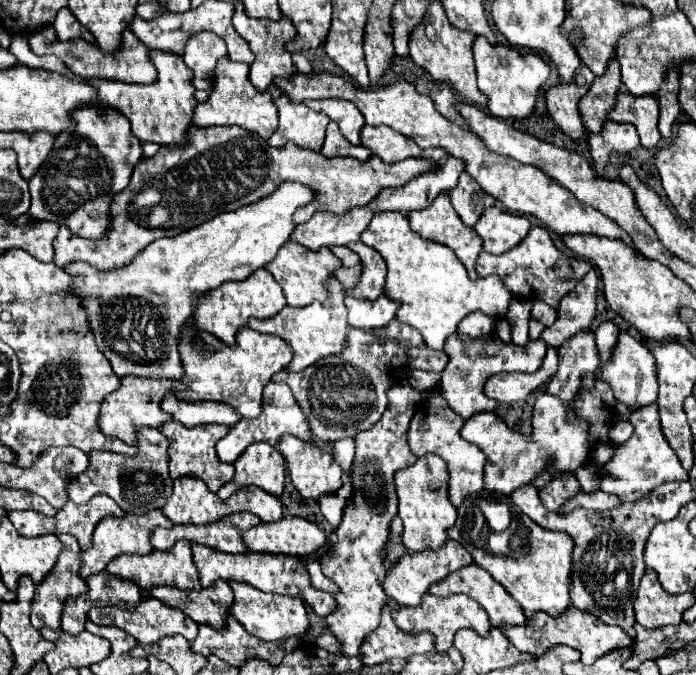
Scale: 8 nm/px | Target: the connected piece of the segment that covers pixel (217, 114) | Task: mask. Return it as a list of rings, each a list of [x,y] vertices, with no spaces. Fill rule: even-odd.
[[[221,58],[215,68],[215,84],[213,94],[207,102],[195,108],[195,126],[227,126],[237,124],[245,130],[257,132],[261,138],[269,138],[277,128],[277,108],[273,104],[271,94],[261,94],[249,82],[249,64],[233,62],[229,58]]]

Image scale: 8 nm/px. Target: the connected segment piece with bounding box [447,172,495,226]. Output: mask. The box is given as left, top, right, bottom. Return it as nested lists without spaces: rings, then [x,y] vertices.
[[[467,172],[459,176],[459,184],[447,194],[451,196],[451,204],[457,210],[459,218],[467,226],[473,226],[483,214],[483,210],[495,204],[495,200],[475,182],[475,178],[467,176]]]

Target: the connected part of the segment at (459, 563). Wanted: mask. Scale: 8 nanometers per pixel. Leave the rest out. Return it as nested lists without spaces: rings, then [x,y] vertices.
[[[447,540],[445,548],[441,548],[439,552],[415,552],[415,554],[405,554],[397,560],[395,568],[389,570],[387,580],[385,580],[385,588],[387,594],[391,596],[391,600],[395,600],[401,606],[421,606],[421,600],[425,594],[429,594],[429,588],[441,580],[445,580],[451,572],[457,572],[459,568],[465,568],[473,564],[471,554],[455,540]]]

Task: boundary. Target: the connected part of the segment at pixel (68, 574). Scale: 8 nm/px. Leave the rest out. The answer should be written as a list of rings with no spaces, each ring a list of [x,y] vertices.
[[[61,534],[59,540],[65,544],[63,554],[59,554],[59,564],[55,564],[55,568],[51,570],[51,576],[47,576],[47,580],[43,580],[43,584],[39,584],[35,590],[35,600],[33,600],[33,608],[31,608],[31,624],[37,630],[41,630],[41,628],[61,630],[61,614],[63,614],[65,602],[73,596],[87,592],[87,582],[81,580],[81,576],[79,576],[79,568],[81,568],[83,560],[81,560],[81,548],[79,548],[75,536]]]

